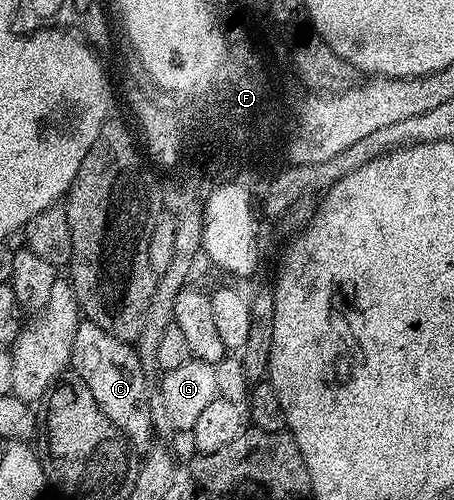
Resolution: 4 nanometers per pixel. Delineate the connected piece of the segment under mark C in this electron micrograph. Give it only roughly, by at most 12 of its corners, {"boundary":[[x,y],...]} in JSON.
{"boundary":[[80,320],[70,368],[132,450],[153,445],[148,374]]}

